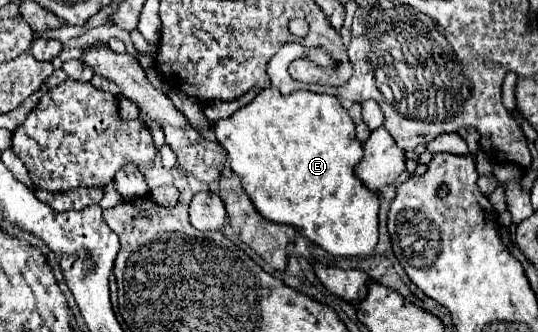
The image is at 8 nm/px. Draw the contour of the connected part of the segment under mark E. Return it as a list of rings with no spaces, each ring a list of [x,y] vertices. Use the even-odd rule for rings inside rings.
[[[270,86],[248,106],[236,110],[230,118],[214,124],[218,144],[226,150],[230,168],[242,178],[242,186],[258,214],[276,224],[290,224],[308,240],[336,256],[370,254],[378,242],[378,198],[356,176],[354,166],[362,158],[362,144],[356,140],[354,122],[336,96],[324,96],[308,90],[280,94]]]

